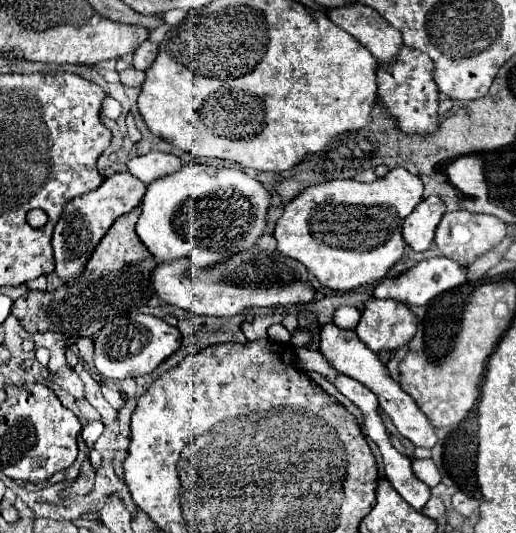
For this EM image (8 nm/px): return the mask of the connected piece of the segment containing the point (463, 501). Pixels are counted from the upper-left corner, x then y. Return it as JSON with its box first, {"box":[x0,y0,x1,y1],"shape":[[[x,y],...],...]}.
{"box":[451,489,481,517],"shape":[[[461,489],[453,495],[453,499],[451,499],[451,503],[453,503],[453,509],[455,511],[459,511],[459,513],[463,513],[465,517],[469,517],[469,515],[473,515],[477,509],[479,509],[481,500],[468,496]]]}

